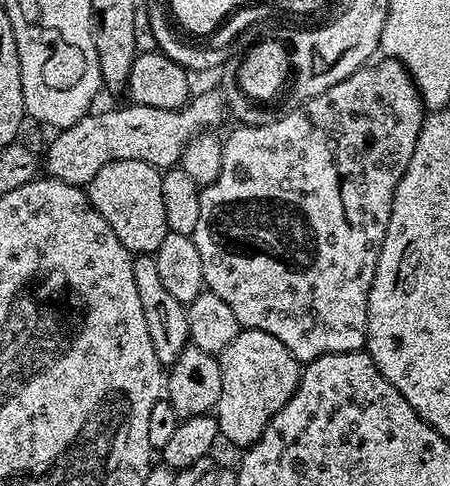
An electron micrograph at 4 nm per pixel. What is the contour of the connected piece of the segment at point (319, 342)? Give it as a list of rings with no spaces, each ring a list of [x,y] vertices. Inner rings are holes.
[[[380,59],[377,65],[374,64],[364,65],[316,98],[290,108],[292,110],[285,117],[277,116],[265,125],[242,125],[233,128],[233,133],[223,138],[222,171],[218,179],[203,186],[200,191],[202,212],[198,215],[198,227],[194,227],[191,238],[198,247],[198,255],[202,255],[205,286],[230,306],[230,311],[234,311],[234,319],[238,319],[241,327],[274,335],[274,339],[282,342],[301,363],[313,361],[322,355],[355,353],[365,348],[368,340],[368,296],[378,267],[378,255],[386,239],[386,227],[390,223],[396,185],[402,175],[406,175],[406,167],[410,167],[410,155],[414,155],[414,143],[418,143],[418,135],[422,131],[426,116],[424,100],[420,97],[416,84],[412,82],[406,66],[391,59]]]

